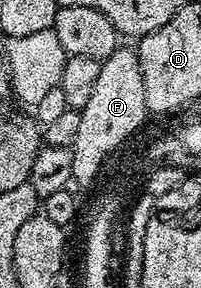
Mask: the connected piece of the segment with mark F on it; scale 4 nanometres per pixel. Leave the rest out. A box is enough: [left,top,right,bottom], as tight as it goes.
[72,48,148,188]

